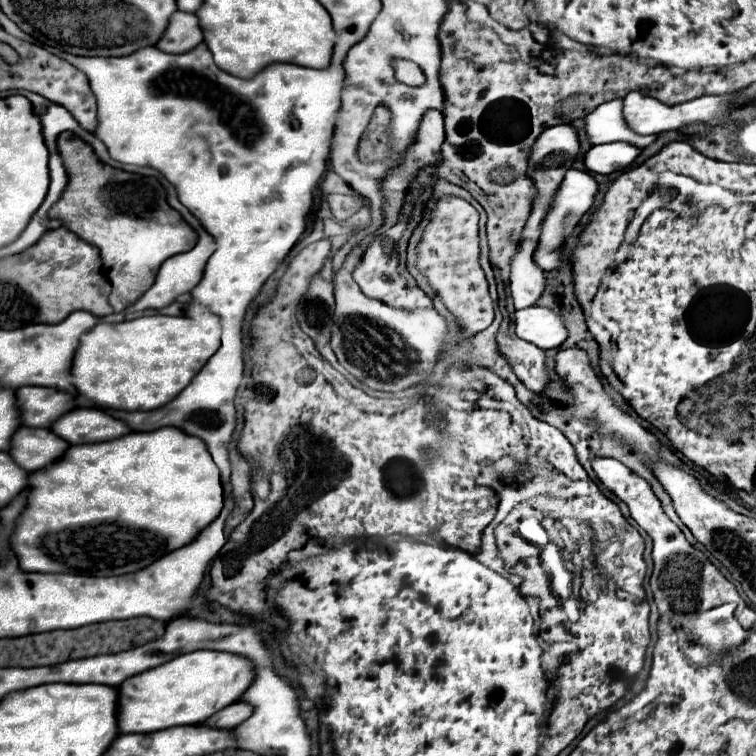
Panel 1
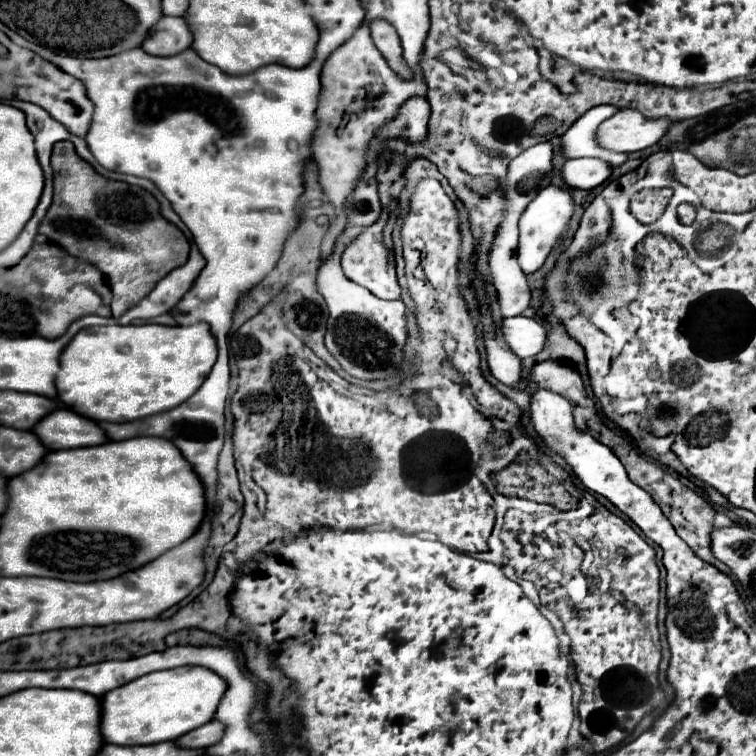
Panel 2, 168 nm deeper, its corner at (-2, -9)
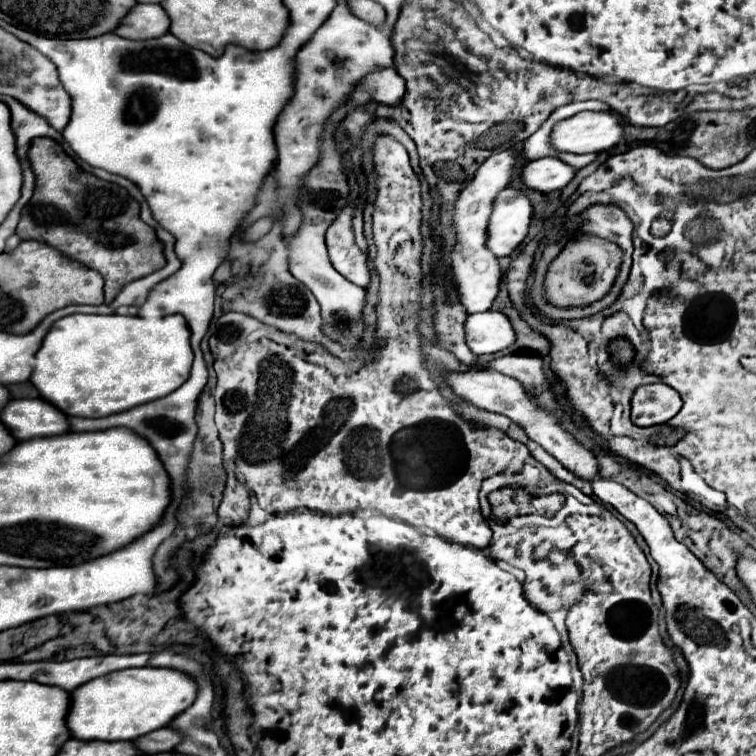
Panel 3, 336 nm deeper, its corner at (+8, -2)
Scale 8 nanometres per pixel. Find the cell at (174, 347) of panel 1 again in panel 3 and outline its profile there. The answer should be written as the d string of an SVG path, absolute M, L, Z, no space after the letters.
M71 314L57 320L49 334L43 338L41 348L33 360L31 382L49 404L57 406L67 416L103 418L117 412L131 410L145 402L153 402L177 390L189 376L193 350L189 344L189 328L181 314L161 318L141 316L97 316L97 314Z

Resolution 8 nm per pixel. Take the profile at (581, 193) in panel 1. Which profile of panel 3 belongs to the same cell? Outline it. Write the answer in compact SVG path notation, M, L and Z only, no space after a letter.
M505 188L497 194L487 226L487 248L497 256L509 256L527 236L533 206L521 190Z

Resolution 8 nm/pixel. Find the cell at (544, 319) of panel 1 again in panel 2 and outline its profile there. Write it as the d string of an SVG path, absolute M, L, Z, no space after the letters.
M523 315L509 317L503 321L501 331L503 331L503 337L505 337L509 349L519 359L535 357L547 345L545 327L533 317L523 317Z

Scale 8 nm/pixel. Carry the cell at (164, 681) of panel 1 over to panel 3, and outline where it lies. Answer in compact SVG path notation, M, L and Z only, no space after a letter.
M127 668L99 676L71 692L67 730L81 740L135 740L167 726L177 714L193 704L197 684L179 670Z

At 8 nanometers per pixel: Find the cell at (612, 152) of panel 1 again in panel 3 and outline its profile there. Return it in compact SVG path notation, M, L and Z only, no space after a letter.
M539 158L539 160L527 162L521 168L519 178L525 188L545 194L567 186L569 180L575 176L575 172L577 172L575 168L567 166L559 158Z

